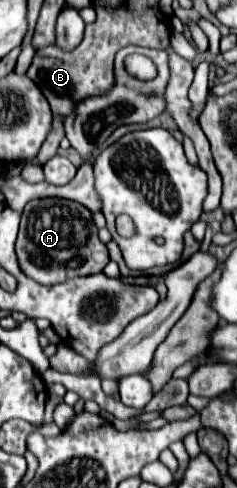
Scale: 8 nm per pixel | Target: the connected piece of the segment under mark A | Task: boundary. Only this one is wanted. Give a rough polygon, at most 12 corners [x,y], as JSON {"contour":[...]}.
{"contour":[[67,199],[23,209],[17,257],[45,285],[109,263],[91,211]]}

